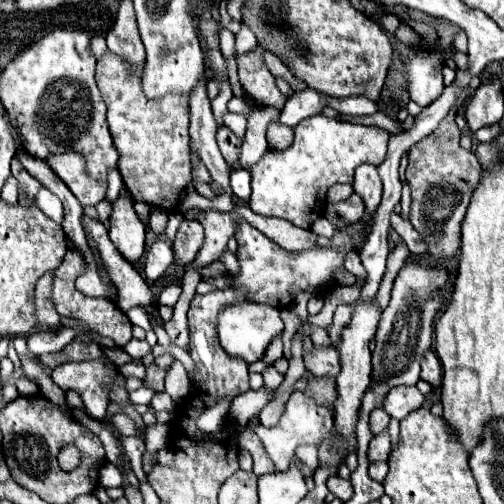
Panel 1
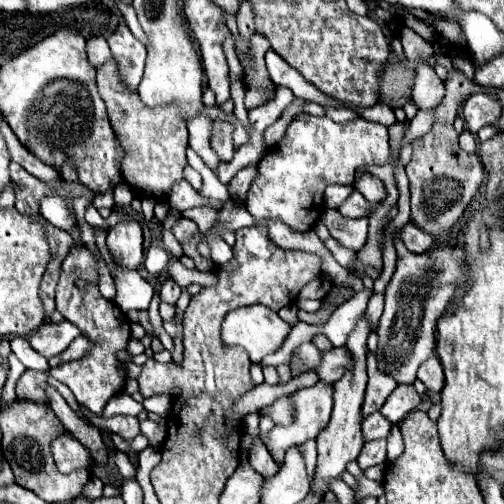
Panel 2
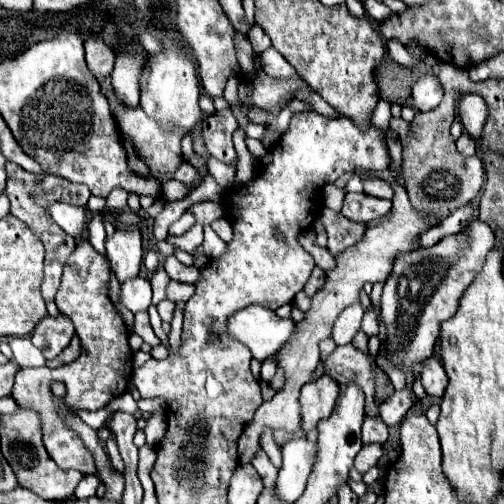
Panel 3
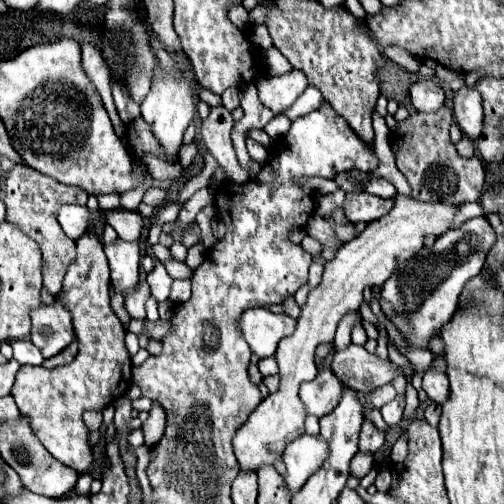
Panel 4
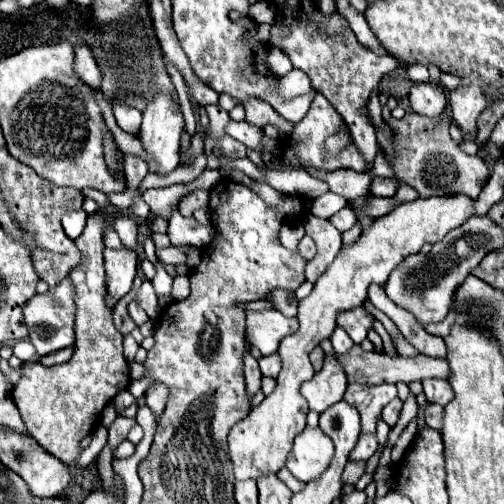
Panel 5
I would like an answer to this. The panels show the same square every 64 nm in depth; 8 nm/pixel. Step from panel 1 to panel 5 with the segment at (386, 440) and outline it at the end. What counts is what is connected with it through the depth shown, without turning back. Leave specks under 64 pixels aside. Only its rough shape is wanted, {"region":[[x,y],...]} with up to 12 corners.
{"region":[[346,464],[342,482],[354,484],[364,474],[366,464]]}

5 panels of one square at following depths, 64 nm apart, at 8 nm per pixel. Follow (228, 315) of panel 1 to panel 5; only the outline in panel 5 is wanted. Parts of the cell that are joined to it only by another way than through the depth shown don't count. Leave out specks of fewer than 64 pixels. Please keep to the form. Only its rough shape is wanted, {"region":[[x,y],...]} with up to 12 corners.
{"region":[[278,310],[246,312],[246,334],[262,356],[298,330]]}

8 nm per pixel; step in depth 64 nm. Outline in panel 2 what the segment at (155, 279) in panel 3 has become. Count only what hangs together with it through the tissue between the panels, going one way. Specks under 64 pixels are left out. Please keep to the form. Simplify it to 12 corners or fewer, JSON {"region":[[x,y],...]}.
{"region":[[160,296],[150,302],[150,323],[156,335],[163,327],[163,320],[158,311]]}

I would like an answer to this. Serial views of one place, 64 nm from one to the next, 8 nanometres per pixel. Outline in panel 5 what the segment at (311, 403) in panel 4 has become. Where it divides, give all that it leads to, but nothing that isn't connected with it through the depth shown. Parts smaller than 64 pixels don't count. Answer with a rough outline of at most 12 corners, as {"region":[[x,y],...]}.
{"region":[[336,354],[300,388],[310,410],[324,412],[346,392]]}

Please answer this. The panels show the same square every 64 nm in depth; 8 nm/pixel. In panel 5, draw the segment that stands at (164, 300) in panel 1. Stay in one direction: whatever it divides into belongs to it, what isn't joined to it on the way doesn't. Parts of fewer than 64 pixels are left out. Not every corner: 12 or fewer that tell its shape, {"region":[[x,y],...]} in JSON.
{"region":[[176,276],[172,298],[184,300],[190,294],[188,276]]}

